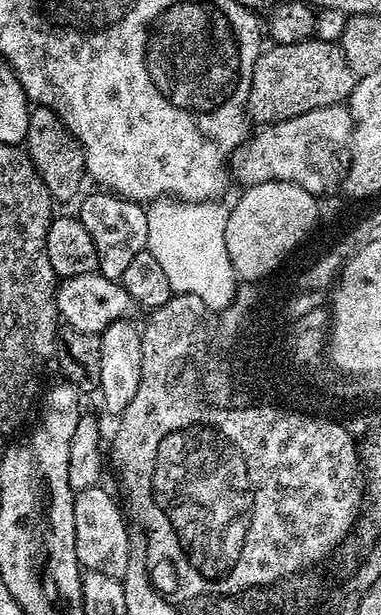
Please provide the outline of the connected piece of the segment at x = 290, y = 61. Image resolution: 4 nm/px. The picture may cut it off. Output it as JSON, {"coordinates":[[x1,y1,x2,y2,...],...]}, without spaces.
{"coordinates":[[312,36,297,44,271,44,268,47,259,55,263,66,263,90,259,90,259,70,253,68,247,101,260,123,270,124,278,114,293,117,322,106,343,104,350,99,357,77,339,42,322,42]]}

